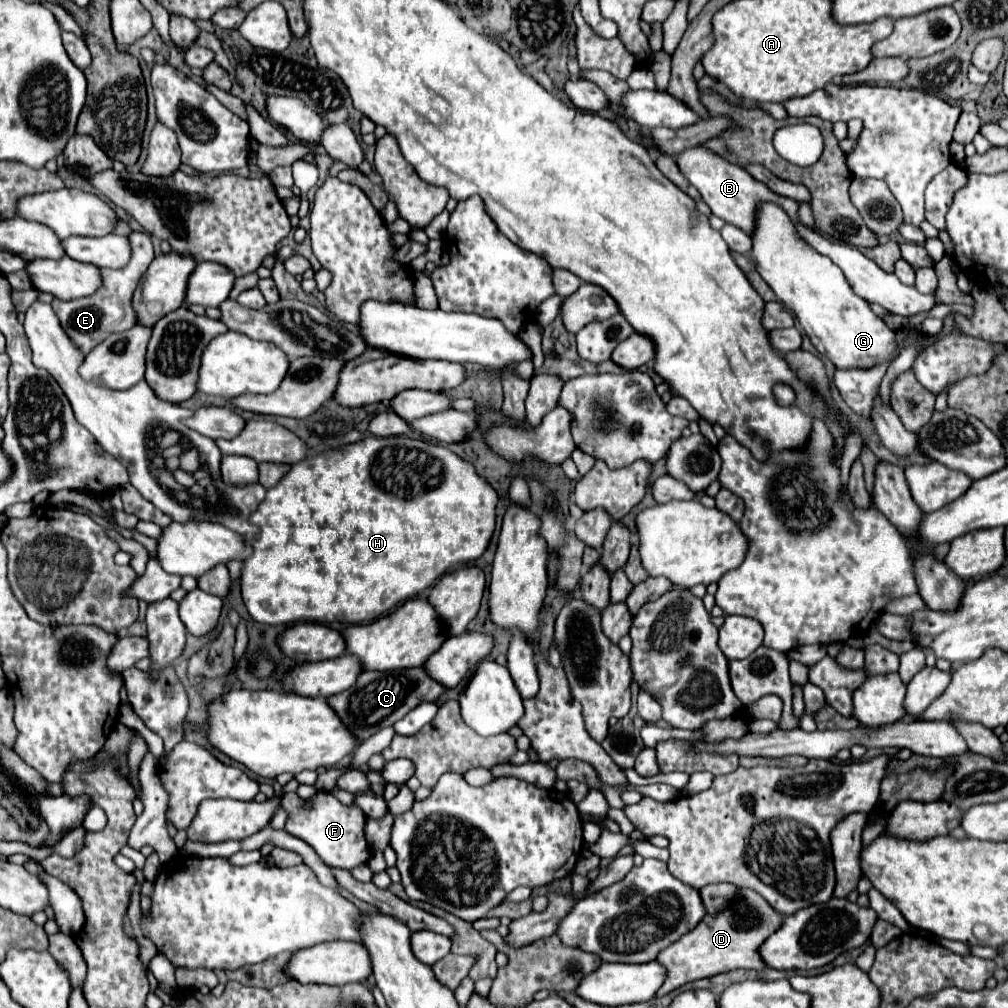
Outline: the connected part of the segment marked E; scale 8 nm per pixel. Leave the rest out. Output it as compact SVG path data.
M133 231L129 235L129 241L131 241L131 249L133 249L133 257L131 257L129 265L123 269L117 269L117 271L103 269L105 285L97 293L93 293L91 297L81 297L81 299L73 299L73 301L53 299L53 303L51 303L55 315L61 321L63 331L69 335L69 339L75 343L75 347L79 347L79 351L83 351L83 355L89 353L103 339L107 339L107 335L127 331L135 325L135 313L131 309L131 295L133 295L141 275L153 261L153 245L151 245L151 239L139 231Z

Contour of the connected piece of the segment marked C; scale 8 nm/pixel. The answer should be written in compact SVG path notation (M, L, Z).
M411 667L403 671L363 671L353 687L339 695L331 695L327 701L359 739L367 739L383 727L391 727L395 721L403 719L419 703L435 703L445 691L447 689L441 687L441 683L435 683L435 679L427 675L425 667Z

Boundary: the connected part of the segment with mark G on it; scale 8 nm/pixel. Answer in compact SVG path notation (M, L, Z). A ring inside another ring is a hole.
M769 203L759 209L757 217L751 251L757 271L775 291L777 299L795 313L803 331L823 357L833 361L837 369L873 369L899 353L895 331L871 311L865 299L851 291L843 271L831 259L809 253L811 247L795 235L795 227L783 209Z

